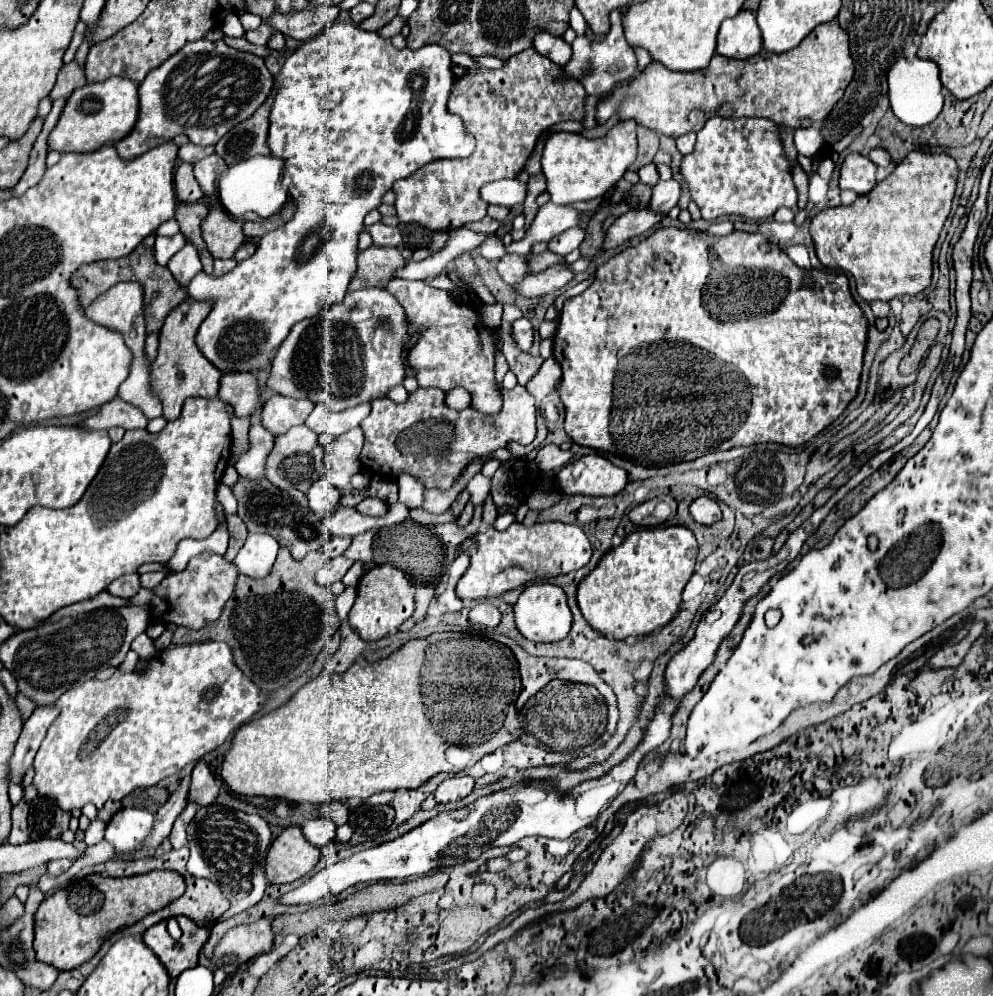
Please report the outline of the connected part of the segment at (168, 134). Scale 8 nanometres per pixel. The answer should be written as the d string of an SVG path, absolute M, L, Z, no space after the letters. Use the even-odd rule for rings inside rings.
M198 39L188 45L184 45L178 53L174 53L170 59L166 59L160 67L152 69L146 79L138 85L138 99L140 99L140 115L134 125L134 129L116 143L118 155L122 159L134 159L142 153L146 153L152 147L158 147L166 141L170 141L174 135L188 135L188 139L194 145L214 145L218 143L232 127L254 115L254 111L266 101L274 85L272 73L266 69L266 63L262 57L252 53L236 51L224 41L206 41Z

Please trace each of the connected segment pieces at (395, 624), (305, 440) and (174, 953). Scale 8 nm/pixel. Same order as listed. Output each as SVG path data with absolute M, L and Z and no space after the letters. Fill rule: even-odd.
M380 565L366 571L358 583L358 597L348 615L352 629L356 629L364 641L378 641L390 631L396 631L414 613L414 589L408 575L392 565Z
M298 425L274 439L274 447L266 459L266 477L272 481L272 485L280 489L298 489L306 493L306 489L324 475L322 459L324 459L324 449L318 443L318 435L306 425Z
M178 917L178 925L182 929L180 939L170 937L166 921L160 921L144 933L144 943L154 951L172 979L198 965L198 953L208 939L208 929L198 927L194 921L188 921L188 917Z

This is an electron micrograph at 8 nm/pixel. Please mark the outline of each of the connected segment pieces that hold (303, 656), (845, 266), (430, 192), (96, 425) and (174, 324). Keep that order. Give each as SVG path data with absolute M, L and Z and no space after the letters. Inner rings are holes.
M280 547L278 559L268 577L238 577L234 595L228 599L220 621L198 631L176 627L172 643L188 645L208 639L228 643L234 655L234 663L264 691L274 691L288 681L294 681L306 669L310 669L318 653L332 639L340 625L332 591L316 585L314 581L316 571L326 561L328 559L322 551L312 551L304 559L296 561L286 547ZM326 611L328 625L324 625Z
M912 151L896 169L880 181L870 193L860 195L848 207L832 207L816 213L810 219L810 235L816 247L816 255L824 267L842 269L856 281L858 295L872 301L890 301L902 295L918 295L930 285L932 277L932 249L950 213L958 167L950 155L926 155Z
M532 47L524 49L522 53L512 55L504 67L488 71L488 69L468 69L466 75L454 81L450 97L448 97L448 113L460 115L466 129L476 137L476 149L470 157L466 159L440 159L424 165L416 175L400 179L392 185L392 191L396 193L396 215L402 223L418 223L430 231L452 231L462 227L468 221L480 221L486 215L488 203L480 199L480 187L484 183L504 179L504 177L516 177L538 137L542 131L548 127L562 123L562 121L584 121L586 111L584 111L584 101L586 93L582 85L576 85L576 81L568 81L568 85L558 85L556 79L560 75L560 65L552 63L544 55L536 53Z
M112 399L108 403L102 405L102 409L98 409L98 413L90 415L88 419L84 419L82 423L78 423L78 427L84 429L112 429L112 427L124 427L124 429L144 429L148 425L148 419L144 419L144 415L140 413L140 409L128 405L122 399Z
M186 297L178 307L174 307L168 317L164 319L164 325L160 329L160 343L158 343L158 355L152 361L152 393L160 397L162 401L162 417L166 421L178 419L182 405L188 397L216 397L218 395L218 381L220 381L220 369L216 369L198 349L194 343L196 331L200 323L208 317L212 309L210 301L196 301L192 297Z

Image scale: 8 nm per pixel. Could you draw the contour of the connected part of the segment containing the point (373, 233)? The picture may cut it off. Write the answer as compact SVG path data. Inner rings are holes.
M374 223L370 227L364 227L370 237L372 237L372 243L374 245L400 245L402 243L402 235L398 231L398 227L388 227L384 223Z

